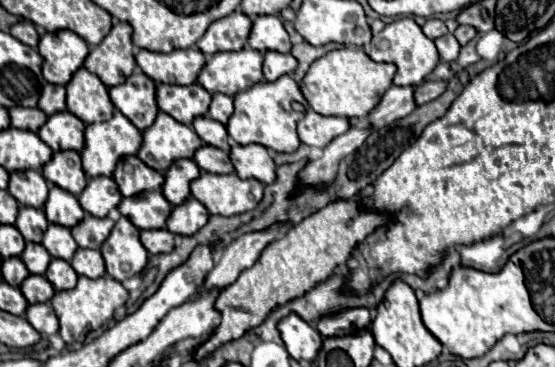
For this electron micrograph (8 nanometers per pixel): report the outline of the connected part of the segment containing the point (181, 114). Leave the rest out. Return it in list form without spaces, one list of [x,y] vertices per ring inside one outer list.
[[[198,82],[190,86],[158,84],[156,102],[158,102],[158,108],[170,114],[174,120],[182,124],[192,124],[194,118],[204,116],[208,112],[210,94]]]

